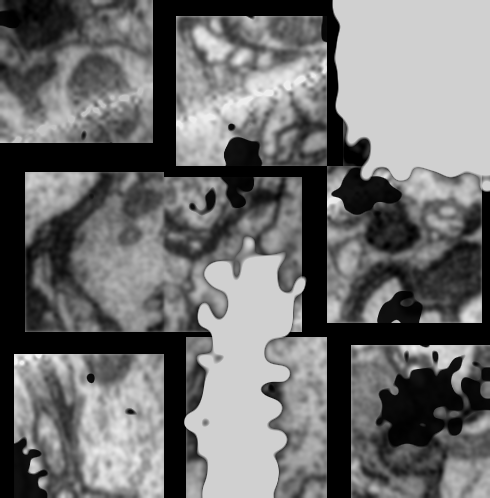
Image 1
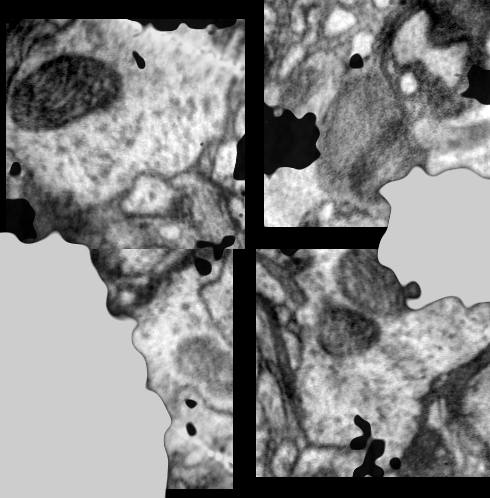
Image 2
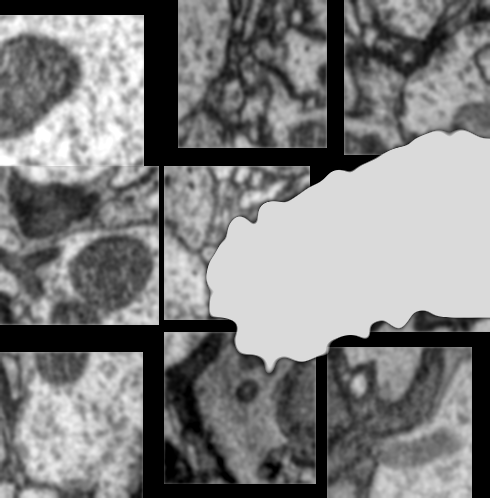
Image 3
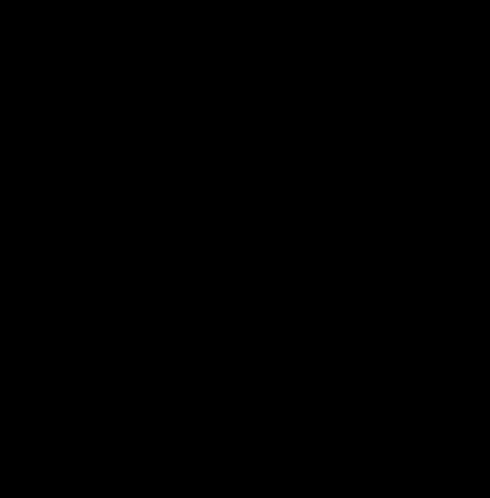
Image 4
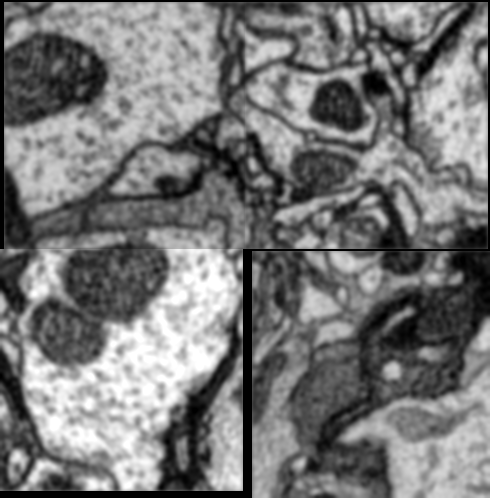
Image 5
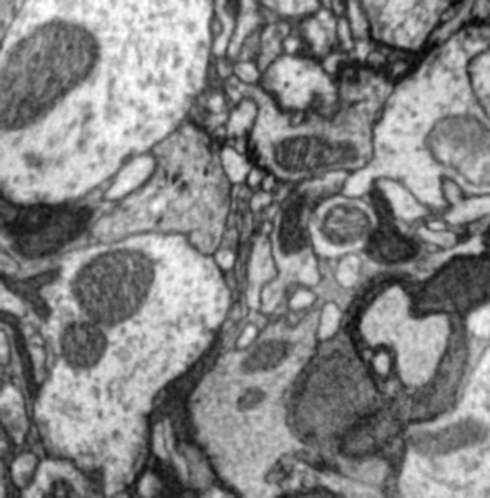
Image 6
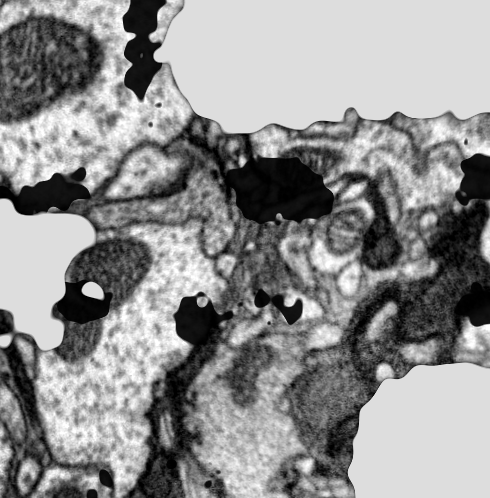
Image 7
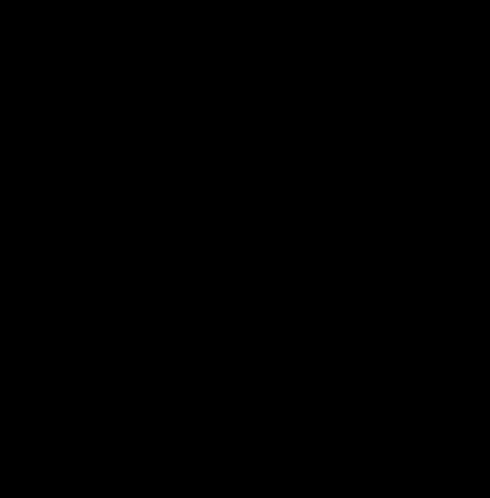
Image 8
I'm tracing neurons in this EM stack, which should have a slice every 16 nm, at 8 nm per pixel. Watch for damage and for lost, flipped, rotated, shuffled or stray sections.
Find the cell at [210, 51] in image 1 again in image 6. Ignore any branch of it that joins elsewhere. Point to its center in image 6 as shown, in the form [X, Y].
[237, 167]

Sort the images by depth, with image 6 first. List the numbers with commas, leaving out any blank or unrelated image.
6, 3, 1, 2, 7, 5

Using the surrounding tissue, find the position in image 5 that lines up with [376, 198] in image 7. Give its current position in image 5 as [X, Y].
[392, 209]

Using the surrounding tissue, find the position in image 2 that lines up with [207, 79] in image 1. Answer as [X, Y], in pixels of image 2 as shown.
[239, 243]

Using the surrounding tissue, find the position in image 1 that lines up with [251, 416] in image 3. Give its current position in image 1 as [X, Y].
[136, 258]

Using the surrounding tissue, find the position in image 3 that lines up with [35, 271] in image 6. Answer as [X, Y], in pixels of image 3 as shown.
[38, 249]

